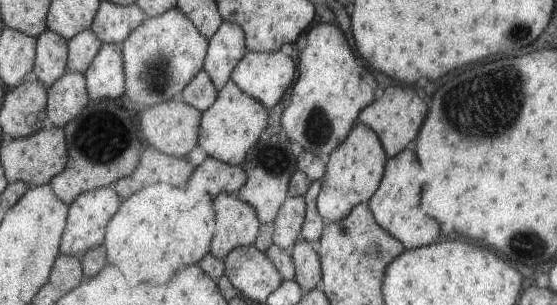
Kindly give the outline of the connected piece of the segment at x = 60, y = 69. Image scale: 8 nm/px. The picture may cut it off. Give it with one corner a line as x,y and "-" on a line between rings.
45,30
36,37
36,50
32,67
36,79
46,88
67,72
68,49
66,39

